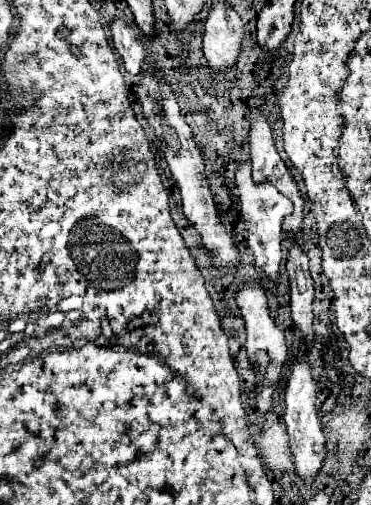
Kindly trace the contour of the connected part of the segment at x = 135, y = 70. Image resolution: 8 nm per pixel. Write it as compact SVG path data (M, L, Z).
M115 18L111 22L111 32L113 32L113 46L121 54L125 70L133 76L139 74L145 62L145 44L135 34L135 30L129 28L127 22L123 20Z

